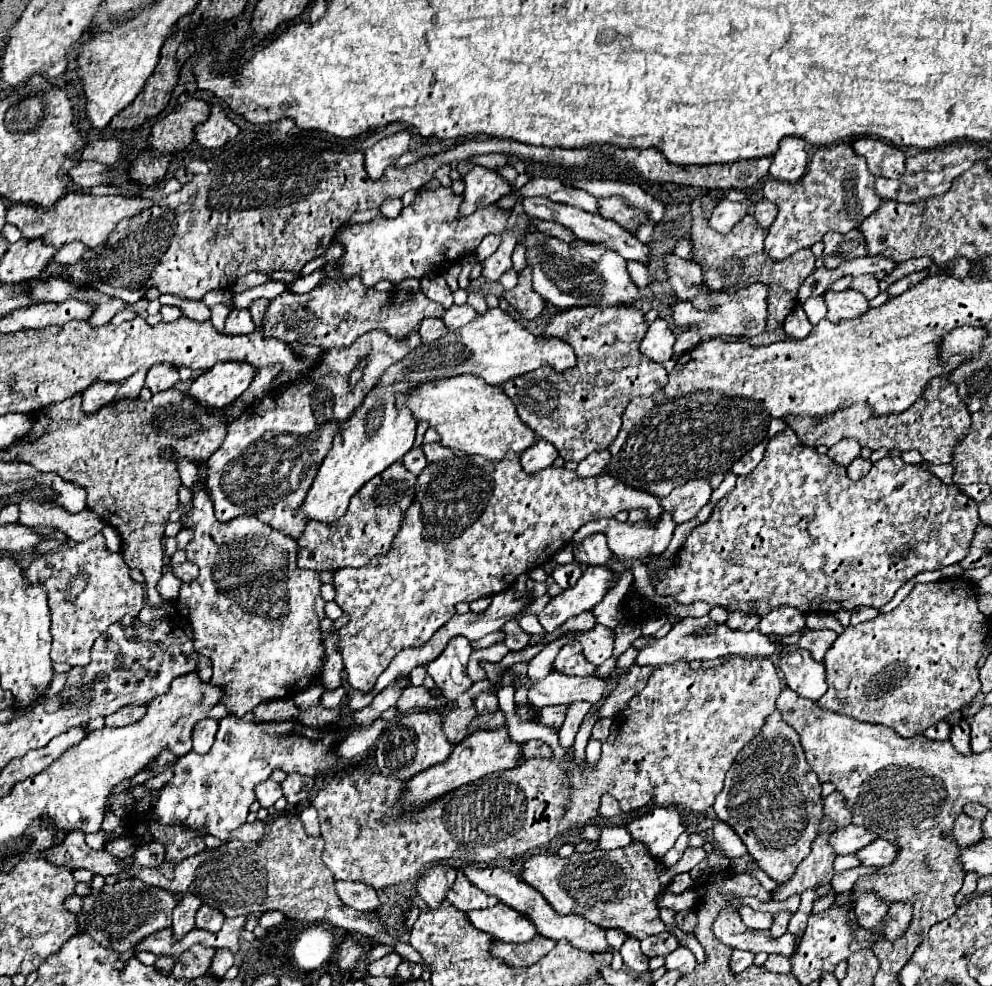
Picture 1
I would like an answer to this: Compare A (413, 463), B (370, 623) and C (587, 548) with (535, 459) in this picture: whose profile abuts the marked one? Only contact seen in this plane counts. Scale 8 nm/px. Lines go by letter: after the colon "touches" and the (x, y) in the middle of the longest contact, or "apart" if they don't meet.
A: apart
B: touches (530, 473)
C: apart

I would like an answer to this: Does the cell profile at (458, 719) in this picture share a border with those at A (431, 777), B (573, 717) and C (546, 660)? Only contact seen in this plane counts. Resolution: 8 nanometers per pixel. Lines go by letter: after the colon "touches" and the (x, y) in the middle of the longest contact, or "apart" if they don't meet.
A: touches (461, 740)
B: apart
C: apart

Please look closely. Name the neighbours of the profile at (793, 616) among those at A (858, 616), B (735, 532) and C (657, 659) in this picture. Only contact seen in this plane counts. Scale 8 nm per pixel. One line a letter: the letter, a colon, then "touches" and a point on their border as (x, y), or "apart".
A: apart
B: touches (788, 606)
C: touches (763, 633)

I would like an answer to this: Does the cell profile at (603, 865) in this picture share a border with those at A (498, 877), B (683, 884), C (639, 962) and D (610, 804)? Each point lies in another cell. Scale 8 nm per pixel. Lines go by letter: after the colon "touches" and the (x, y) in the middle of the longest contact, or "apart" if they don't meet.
A: touches (557, 911)
B: touches (674, 877)
C: touches (634, 937)
D: apart

